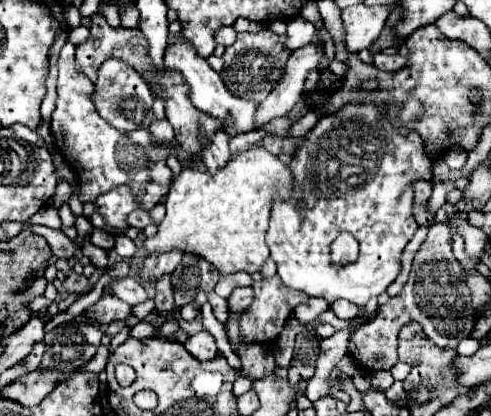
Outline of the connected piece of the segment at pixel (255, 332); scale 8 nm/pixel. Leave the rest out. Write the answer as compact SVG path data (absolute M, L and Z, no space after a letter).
M273 276L269 280L259 280L259 282L253 282L253 302L251 306L243 312L241 316L241 336L245 342L261 342L261 344L271 344L277 340L277 336L281 334L283 326L287 324L287 320L291 318L293 310L297 304L303 304L309 300L309 296L305 292L297 292L297 290L291 290L287 288L279 276Z

